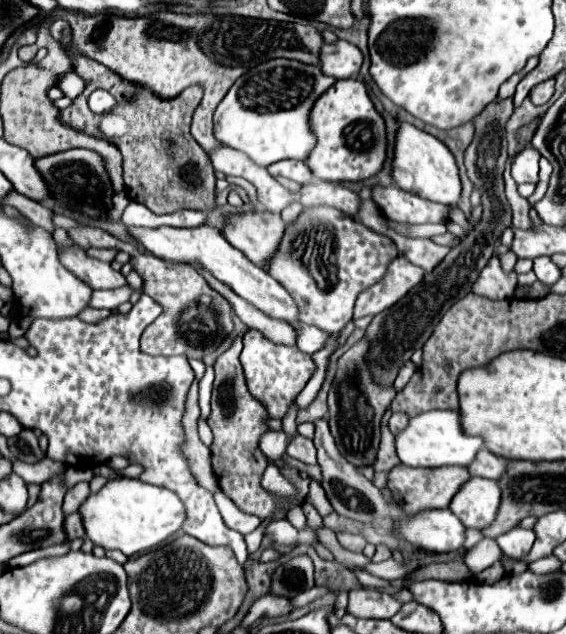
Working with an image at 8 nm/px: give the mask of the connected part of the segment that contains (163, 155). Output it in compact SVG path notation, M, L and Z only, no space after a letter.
M65 28L61 32L59 44L67 50L67 54L71 54L75 74L79 74L87 82L83 94L75 98L73 104L65 110L59 110L59 120L73 130L85 132L89 136L99 134L99 116L93 114L87 106L87 96L97 88L111 92L117 100L113 110L129 120L129 134L113 142L123 156L123 180L129 198L143 204L145 194L145 206L155 214L169 214L181 208L211 210L215 206L215 172L205 150L189 134L191 116L203 98L203 88L189 86L175 98L159 98L153 90L147 90L147 86L127 82L93 58L75 54L71 44L71 28Z

